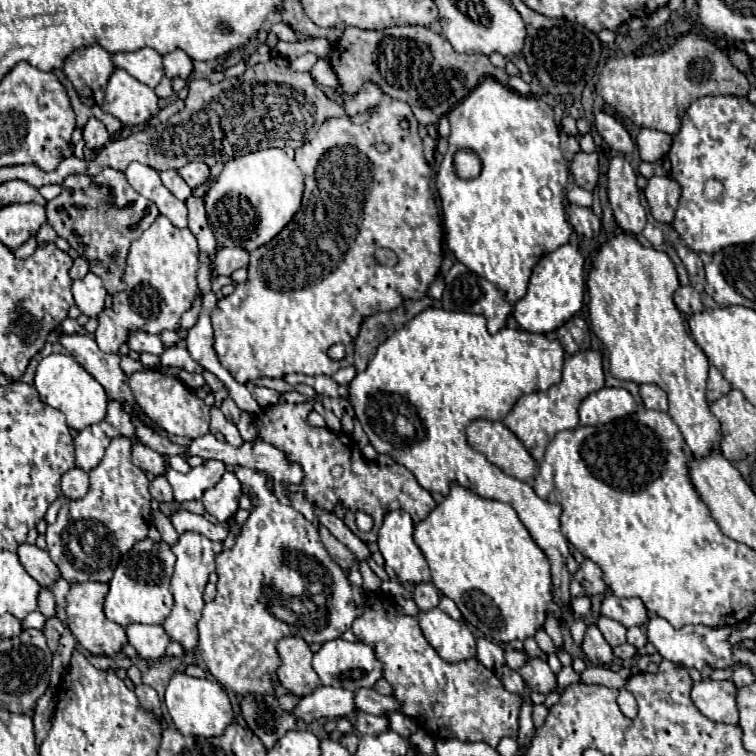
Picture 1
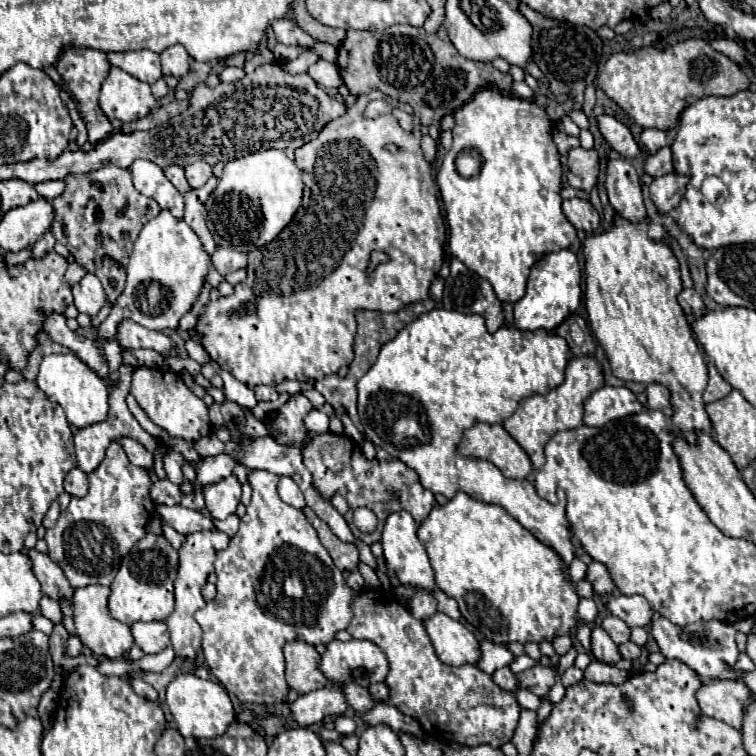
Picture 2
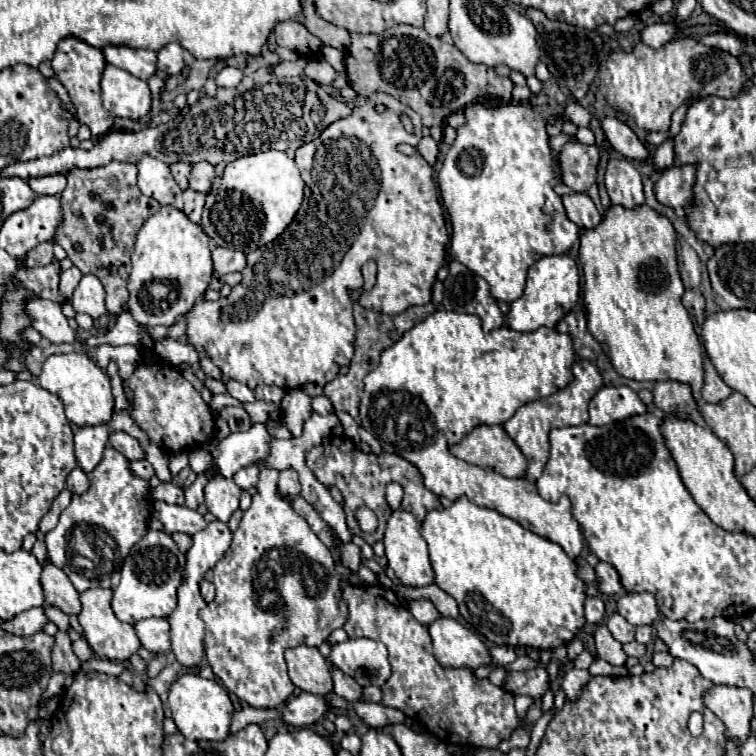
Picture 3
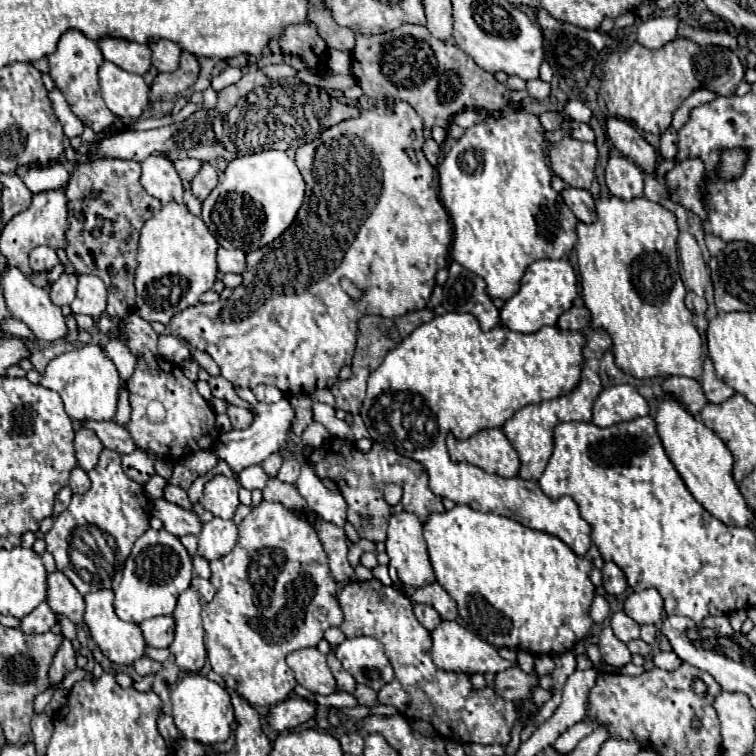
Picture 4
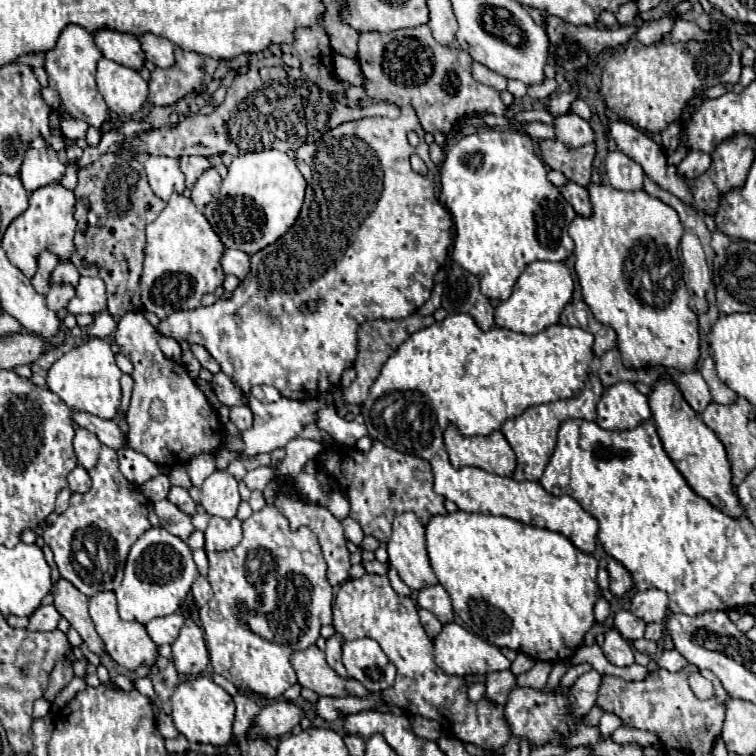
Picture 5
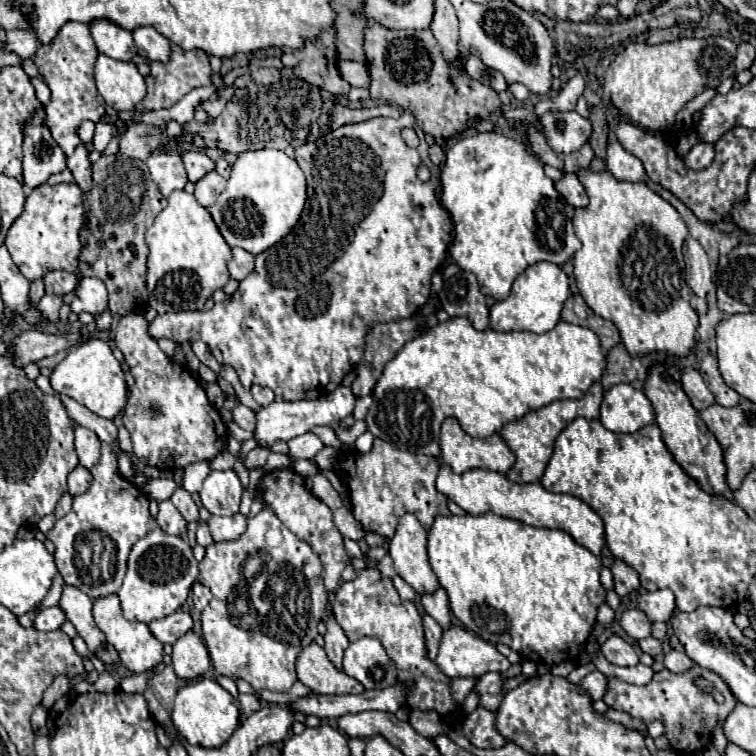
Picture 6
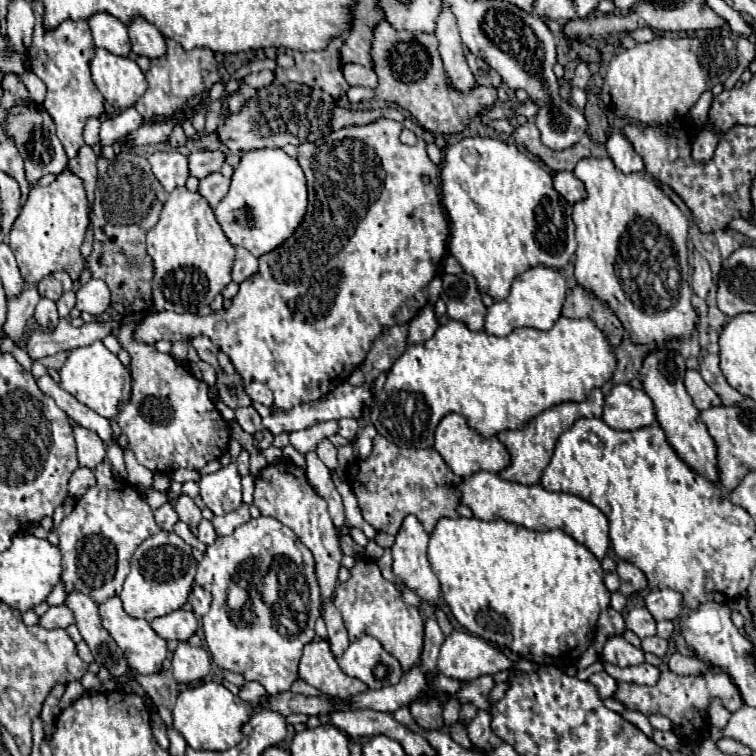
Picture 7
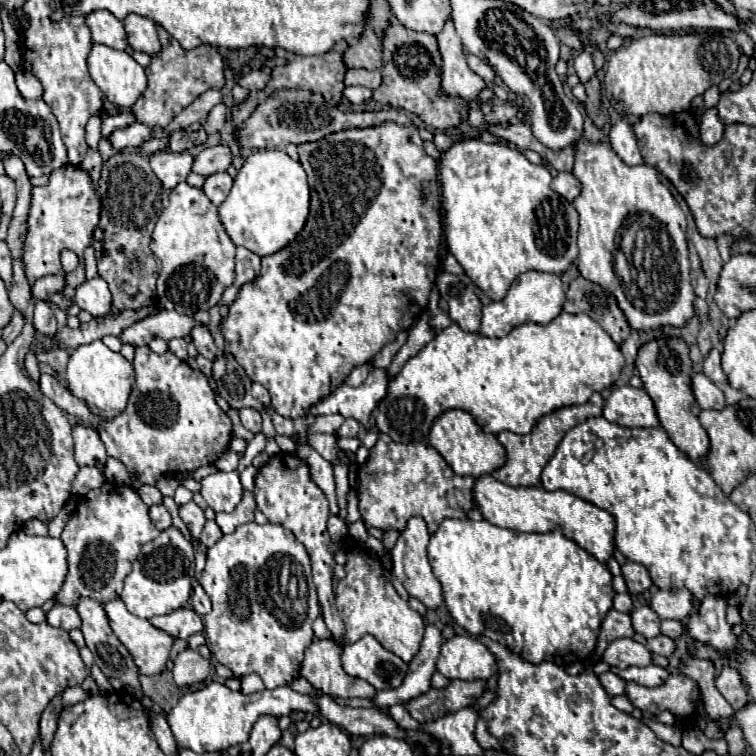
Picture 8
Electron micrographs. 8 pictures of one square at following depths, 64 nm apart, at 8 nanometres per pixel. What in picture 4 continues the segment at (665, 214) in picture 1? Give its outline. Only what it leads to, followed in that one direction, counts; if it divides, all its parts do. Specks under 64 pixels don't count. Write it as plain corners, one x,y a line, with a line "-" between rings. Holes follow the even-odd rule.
688,158
678,162
666,176
666,188
670,196
680,202
684,208
692,210
700,218
708,218
708,212
702,204
702,196
698,192
704,178
704,162
696,158

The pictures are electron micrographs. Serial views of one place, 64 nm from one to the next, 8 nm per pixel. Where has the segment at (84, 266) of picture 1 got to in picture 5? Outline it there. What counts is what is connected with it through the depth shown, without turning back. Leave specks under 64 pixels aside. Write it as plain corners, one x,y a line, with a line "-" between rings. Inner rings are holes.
50,286
50,292
46,294
46,304
54,312
66,308
66,304
74,298
74,288
72,286

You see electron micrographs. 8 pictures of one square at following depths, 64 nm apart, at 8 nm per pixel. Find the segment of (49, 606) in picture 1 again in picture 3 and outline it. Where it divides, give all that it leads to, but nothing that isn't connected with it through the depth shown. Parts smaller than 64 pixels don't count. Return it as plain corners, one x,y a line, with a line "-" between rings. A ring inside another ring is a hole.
44,606
44,610
46,610
46,616
60,628
60,630
64,630
64,632
68,632
70,630
70,620
68,620
68,616
62,612
62,610
58,610
58,608
54,608
54,606

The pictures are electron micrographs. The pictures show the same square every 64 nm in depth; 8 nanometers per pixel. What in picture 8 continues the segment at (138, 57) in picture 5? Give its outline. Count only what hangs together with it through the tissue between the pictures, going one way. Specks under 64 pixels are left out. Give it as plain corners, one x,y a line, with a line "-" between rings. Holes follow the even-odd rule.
98,10
90,12
86,16
86,24
92,30
92,40
116,50
124,50
128,46
126,42
126,30
122,22
112,16
108,10

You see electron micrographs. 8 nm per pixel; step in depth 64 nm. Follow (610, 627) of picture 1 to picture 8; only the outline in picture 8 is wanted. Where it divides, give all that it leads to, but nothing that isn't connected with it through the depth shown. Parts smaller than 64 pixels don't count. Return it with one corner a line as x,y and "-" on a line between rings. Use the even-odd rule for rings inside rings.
640,606
630,616
638,634
646,638
654,638
660,634
660,618
656,616
656,612
652,612
650,606

